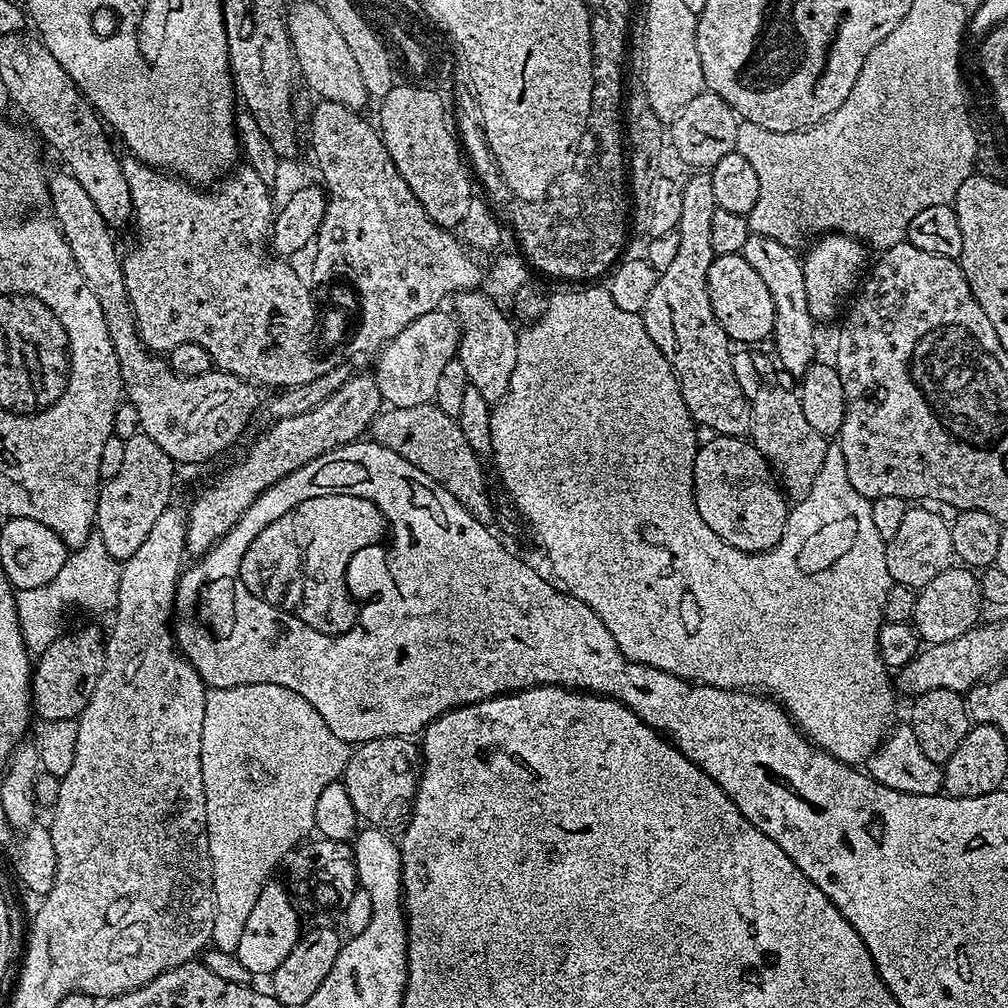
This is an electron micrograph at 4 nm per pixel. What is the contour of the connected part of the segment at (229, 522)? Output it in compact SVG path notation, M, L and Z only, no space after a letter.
M352 374L333 396L314 406L312 412L272 420L269 428L249 446L248 453L237 464L230 465L213 484L206 485L193 498L192 505L187 505L187 555L199 558L209 552L236 525L238 518L250 510L254 501L274 482L286 478L286 474L294 474L294 470L343 444L355 444L371 429L372 419L380 411L382 401L375 375Z

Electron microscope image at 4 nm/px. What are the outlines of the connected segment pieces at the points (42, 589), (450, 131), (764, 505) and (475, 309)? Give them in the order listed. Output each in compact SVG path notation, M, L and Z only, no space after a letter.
M93 534L81 548L75 549L66 558L62 570L46 582L46 586L38 586L34 590L16 592L16 609L18 610L18 626L22 630L22 642L26 646L29 657L35 658L50 646L62 634L60 623L64 620L64 612L71 608L81 608L84 612L104 612L115 609L118 598L118 582L120 581L121 561L116 560L102 546L99 536Z
M400 82L379 104L378 131L394 166L398 166L398 174L406 178L406 186L414 190L414 198L422 202L422 210L426 210L438 226L459 229L474 195L474 180L460 147L460 138L450 123L449 101L444 101L432 88Z
M713 435L699 445L694 458L694 498L698 506L698 514L702 514L702 522L718 534L730 546L743 552L770 552L772 547L782 538L782 530L786 526L789 501L778 487L771 468L762 458L762 454L747 439L738 436Z
M480 290L458 292L451 304L460 333L458 359L466 369L468 383L489 402L501 400L508 392L514 374L514 361L518 358L517 325L512 325L504 317L505 309L501 305Z

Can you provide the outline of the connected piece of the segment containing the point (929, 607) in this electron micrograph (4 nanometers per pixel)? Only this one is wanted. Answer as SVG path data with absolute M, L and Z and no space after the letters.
M953 566L917 591L910 623L925 645L950 642L950 638L958 638L977 627L981 619L980 608L982 601L977 573L964 566Z

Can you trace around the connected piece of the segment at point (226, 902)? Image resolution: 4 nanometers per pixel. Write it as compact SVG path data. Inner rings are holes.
M243 684L207 689L206 714L202 718L202 786L206 790L208 849L216 903L211 943L218 950L238 950L242 926L246 926L258 894L273 879L272 871L313 835L318 794L343 777L352 754L349 744L330 734L322 714L302 694L286 690L286 686Z

